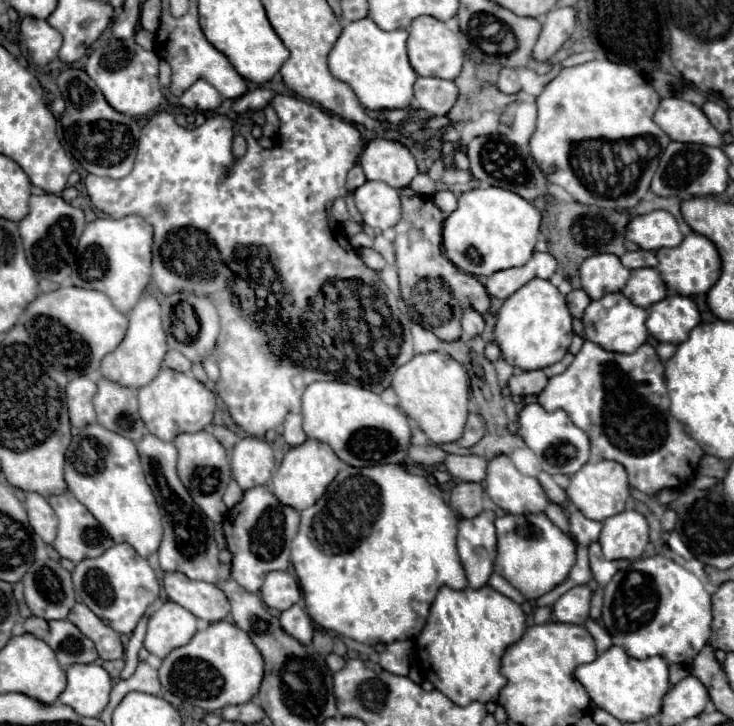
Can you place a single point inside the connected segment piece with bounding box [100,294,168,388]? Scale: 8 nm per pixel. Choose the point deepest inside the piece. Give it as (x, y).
(136, 361)

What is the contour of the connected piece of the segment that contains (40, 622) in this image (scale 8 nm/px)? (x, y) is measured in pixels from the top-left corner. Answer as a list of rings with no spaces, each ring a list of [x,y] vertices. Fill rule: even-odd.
[[[30,616],[28,620],[24,620],[24,632],[34,634],[36,638],[46,638],[46,634],[48,634],[48,622],[44,618]]]

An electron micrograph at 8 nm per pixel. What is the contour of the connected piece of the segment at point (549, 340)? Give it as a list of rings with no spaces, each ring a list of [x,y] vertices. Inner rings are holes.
[[[530,280],[510,298],[506,298],[498,310],[494,324],[494,342],[500,346],[502,358],[510,366],[518,366],[522,370],[542,370],[546,366],[552,366],[568,352],[572,342],[572,316],[568,312],[564,296],[550,280]]]

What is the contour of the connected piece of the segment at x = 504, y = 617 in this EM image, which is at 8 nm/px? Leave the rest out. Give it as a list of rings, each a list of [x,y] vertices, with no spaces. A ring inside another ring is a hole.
[[[442,586],[432,602],[426,626],[416,638],[416,654],[422,662],[422,674],[458,706],[466,706],[470,702],[496,702],[500,688],[506,684],[506,678],[502,678],[500,674],[500,658],[510,644],[522,638],[524,630],[526,620],[522,608],[492,586],[482,586],[478,590],[452,590],[448,586]]]

